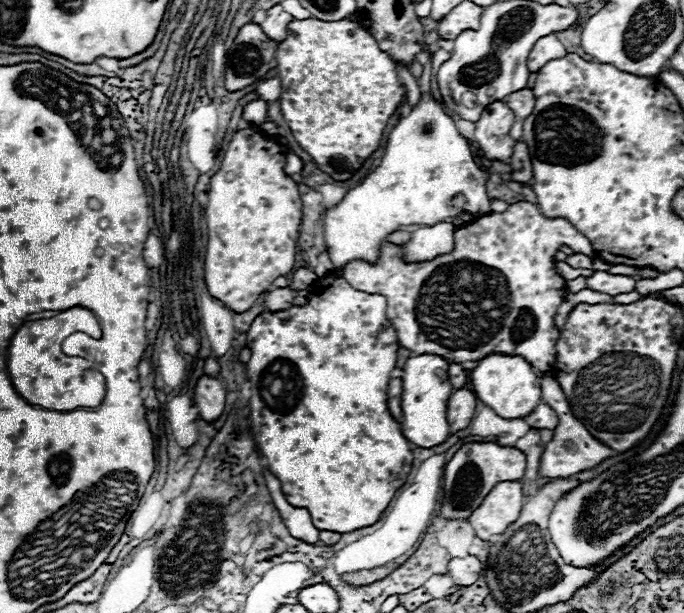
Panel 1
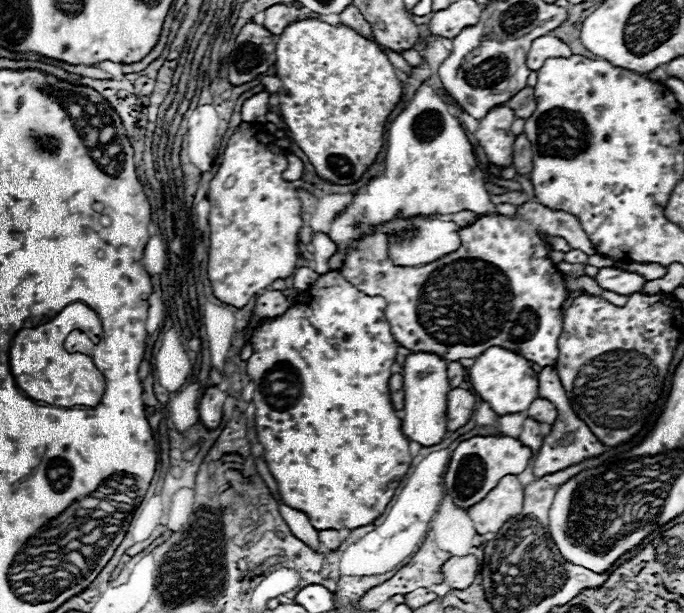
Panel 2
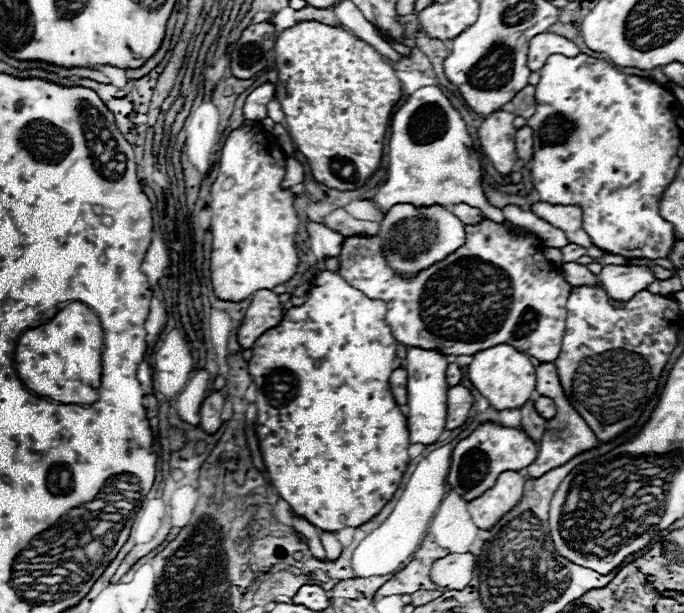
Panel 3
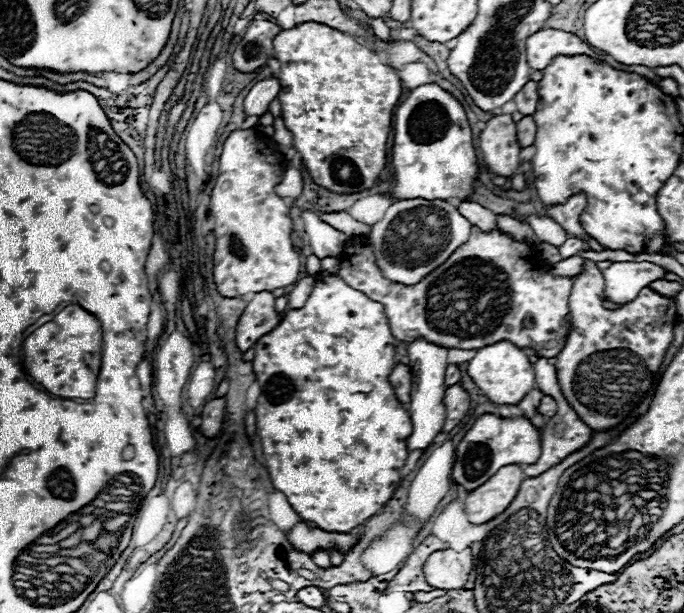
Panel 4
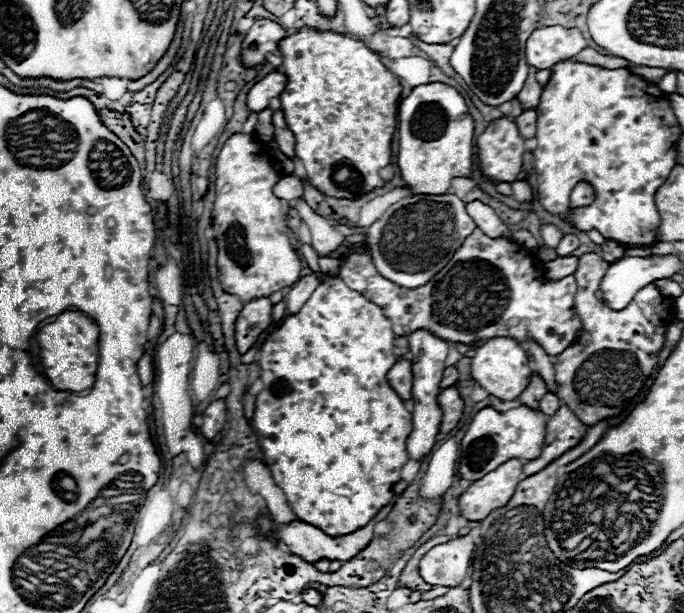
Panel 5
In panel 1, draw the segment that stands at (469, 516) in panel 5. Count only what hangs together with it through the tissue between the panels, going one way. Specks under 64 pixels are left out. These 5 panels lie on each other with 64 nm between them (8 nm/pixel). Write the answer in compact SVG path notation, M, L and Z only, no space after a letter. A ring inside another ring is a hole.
M500 482L484 498L482 506L472 512L470 524L480 540L490 540L490 536L502 534L508 524L516 522L522 510L522 484L520 482Z

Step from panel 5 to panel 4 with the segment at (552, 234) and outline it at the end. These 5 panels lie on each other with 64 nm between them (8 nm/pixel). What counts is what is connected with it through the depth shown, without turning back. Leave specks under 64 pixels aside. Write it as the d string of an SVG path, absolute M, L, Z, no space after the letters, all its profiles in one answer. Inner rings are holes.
M530 214L530 216L524 216L524 222L528 222L532 226L532 230L536 232L536 240L538 242L546 242L546 244L552 244L552 246L560 246L568 238L566 230L562 226L558 226L554 220L546 218L546 216Z

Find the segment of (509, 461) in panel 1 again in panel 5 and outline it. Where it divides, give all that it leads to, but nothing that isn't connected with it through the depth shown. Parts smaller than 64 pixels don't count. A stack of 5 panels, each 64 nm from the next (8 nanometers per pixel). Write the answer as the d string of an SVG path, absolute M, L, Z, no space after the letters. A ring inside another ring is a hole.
M526 406L508 410L508 412L496 412L494 408L480 410L468 430L466 436L460 442L460 460L458 460L458 476L462 480L468 480L470 484L480 480L480 476L486 476L488 472L496 470L504 460L534 460L540 456L540 448L544 444L546 434L546 422L544 414L540 410L530 410Z

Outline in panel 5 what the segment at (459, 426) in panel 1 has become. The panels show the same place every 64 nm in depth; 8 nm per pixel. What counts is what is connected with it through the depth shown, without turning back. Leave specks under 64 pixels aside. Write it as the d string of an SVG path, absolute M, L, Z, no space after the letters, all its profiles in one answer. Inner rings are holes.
M450 386L450 388L442 390L442 394L438 396L438 404L440 404L442 412L444 412L444 418L442 418L442 424L440 424L440 432L448 434L452 428L456 428L456 424L462 418L464 400L460 398L458 388Z

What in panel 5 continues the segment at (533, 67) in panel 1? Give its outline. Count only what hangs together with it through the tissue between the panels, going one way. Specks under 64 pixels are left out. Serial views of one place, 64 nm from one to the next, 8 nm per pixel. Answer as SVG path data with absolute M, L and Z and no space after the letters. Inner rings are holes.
M562 26L538 28L528 38L526 60L530 66L546 70L554 66L558 60L576 56L584 48L588 48L588 42L578 28L562 28Z

